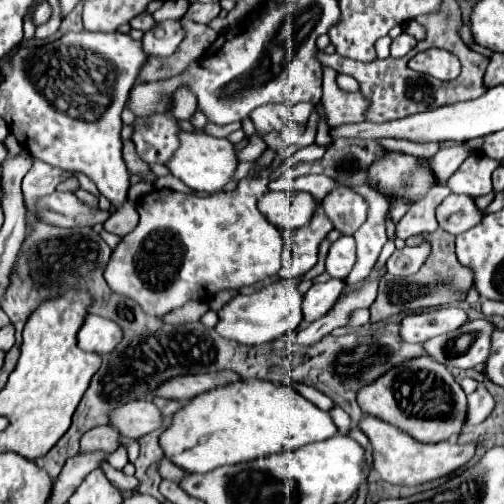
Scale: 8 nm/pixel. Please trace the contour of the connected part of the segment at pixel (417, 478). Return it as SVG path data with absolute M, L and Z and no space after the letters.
M363 414L359 420L357 428L367 434L371 446L373 446L373 470L389 484L401 484L401 486L415 486L423 484L441 476L451 474L465 462L469 462L475 454L477 442L469 444L449 444L449 442L439 442L439 444L421 444L415 438L411 438L407 432L395 428L389 422L377 420L375 416Z

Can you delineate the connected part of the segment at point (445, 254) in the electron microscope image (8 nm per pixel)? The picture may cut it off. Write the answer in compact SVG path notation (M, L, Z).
M441 228L431 232L429 236L417 236L417 244L423 240L429 240L431 244L431 254L421 266L417 274L411 274L407 278L395 278L385 274L381 284L379 284L379 294L375 304L371 304L371 322L381 322L393 314L403 312L417 312L421 308L435 308L435 306L445 306L453 302L463 302L471 284L473 276L469 268L463 268L459 260L455 260L455 236L449 232L443 232Z

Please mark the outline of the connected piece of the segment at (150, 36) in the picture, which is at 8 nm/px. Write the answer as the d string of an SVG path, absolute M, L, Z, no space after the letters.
M163 20L145 32L143 48L149 56L169 56L179 48L183 38L185 30L179 20Z

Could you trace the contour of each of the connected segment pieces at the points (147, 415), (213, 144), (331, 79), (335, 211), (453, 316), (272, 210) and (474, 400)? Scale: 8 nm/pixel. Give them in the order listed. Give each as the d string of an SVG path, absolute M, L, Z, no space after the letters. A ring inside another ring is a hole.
M131 400L111 410L109 424L121 432L121 436L139 440L141 436L161 426L161 414L151 400Z
M181 130L179 132L179 148L171 156L171 160L167 160L165 166L169 168L169 172L173 176L181 178L189 188L193 188L197 192L213 194L213 192L219 192L231 180L231 176L237 168L235 148L225 138L215 138L215 136L209 136L205 132Z
M323 70L323 110L327 118L329 130L339 128L343 124L357 124L365 120L365 112L369 108L369 100L363 98L361 92L345 92L335 82L335 70Z
M335 188L325 200L327 216L343 234L353 234L365 220L369 204L353 188Z
M447 306L447 308L435 308L429 312L419 312L405 316L401 320L399 336L407 342L425 342L433 336L453 332L467 320L465 310L457 306Z
M267 192L259 198L259 212L283 230L295 230L311 220L315 200L307 192Z
M477 388L473 394L469 394L467 418L465 418L465 426L463 428L469 428L473 424L483 422L491 414L493 406L495 406L495 400L491 400L491 394L485 388Z

